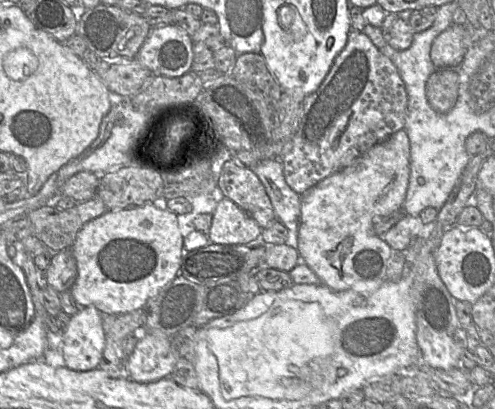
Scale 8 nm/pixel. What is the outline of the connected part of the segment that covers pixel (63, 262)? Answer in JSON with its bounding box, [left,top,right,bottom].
[47,249,77,293]

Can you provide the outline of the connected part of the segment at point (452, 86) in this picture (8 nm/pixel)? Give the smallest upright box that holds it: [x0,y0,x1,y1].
[425,68,458,113]

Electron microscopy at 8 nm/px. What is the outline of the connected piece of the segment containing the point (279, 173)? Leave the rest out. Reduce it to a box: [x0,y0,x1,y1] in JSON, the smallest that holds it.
[250,158,301,233]

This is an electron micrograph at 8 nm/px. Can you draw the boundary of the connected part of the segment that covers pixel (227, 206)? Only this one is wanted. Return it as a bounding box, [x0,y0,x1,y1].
[208,197,262,245]

